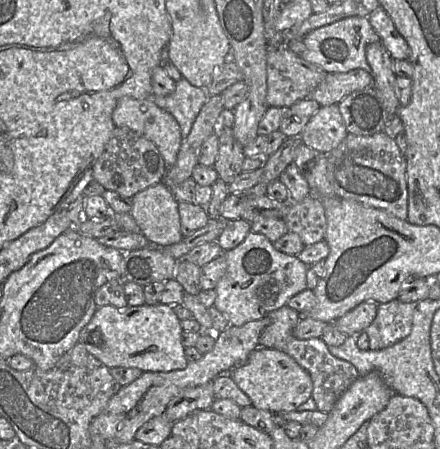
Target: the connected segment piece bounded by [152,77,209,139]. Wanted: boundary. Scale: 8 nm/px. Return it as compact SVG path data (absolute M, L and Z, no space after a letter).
M182 77L176 82L176 89L172 94L162 97L153 96L152 100L176 119L181 137L186 139L208 96L205 89L191 85Z

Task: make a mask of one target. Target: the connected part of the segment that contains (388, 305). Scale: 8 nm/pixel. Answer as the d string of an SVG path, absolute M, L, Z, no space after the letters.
M398 300L379 303L374 321L365 329L369 340L369 350L386 349L406 338L412 329L416 306L417 302Z

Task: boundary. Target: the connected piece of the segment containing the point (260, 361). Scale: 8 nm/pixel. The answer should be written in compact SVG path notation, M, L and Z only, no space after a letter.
M259 346L246 361L231 370L231 379L250 398L251 405L273 414L292 412L309 400L313 383L309 373L288 354Z

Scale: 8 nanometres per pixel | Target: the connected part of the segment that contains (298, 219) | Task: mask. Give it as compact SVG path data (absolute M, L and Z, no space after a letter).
M308 196L302 202L289 200L289 210L283 220L287 230L297 234L305 246L325 239L327 219L322 203Z

